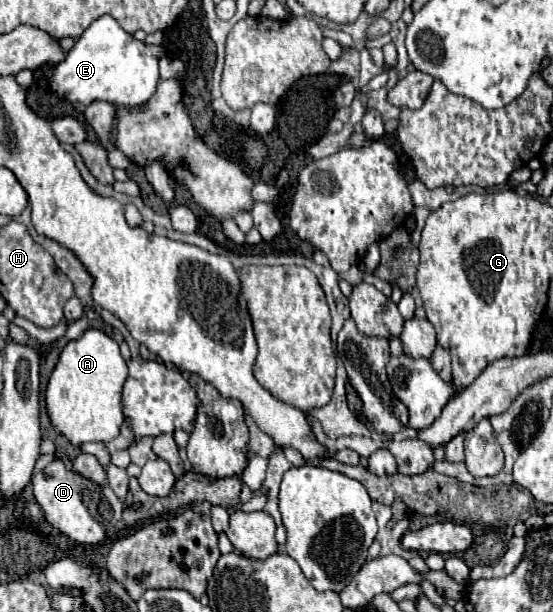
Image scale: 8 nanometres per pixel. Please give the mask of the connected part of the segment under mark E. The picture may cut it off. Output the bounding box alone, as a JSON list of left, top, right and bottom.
[52,16,164,104]

